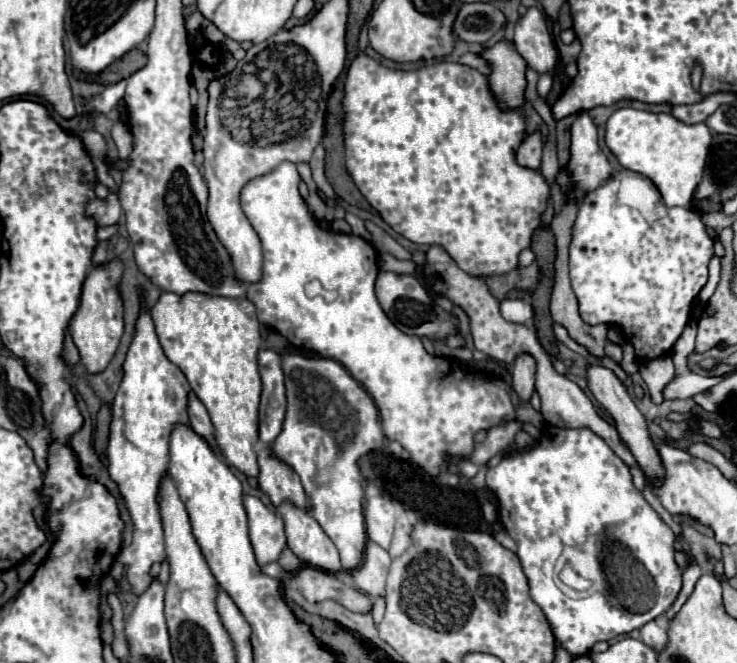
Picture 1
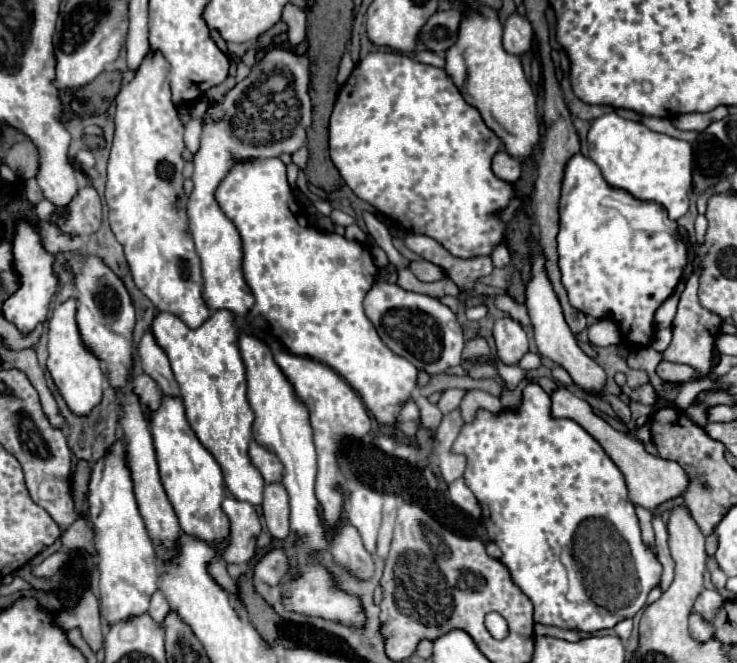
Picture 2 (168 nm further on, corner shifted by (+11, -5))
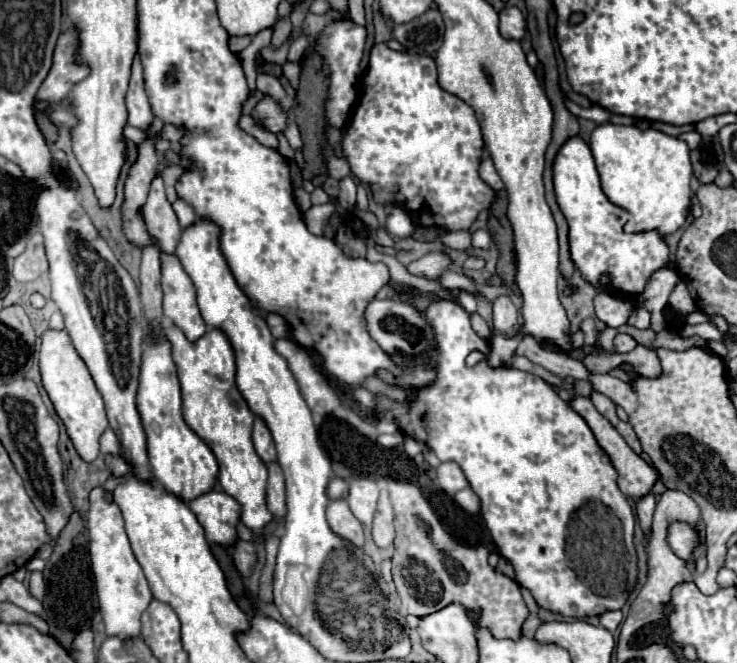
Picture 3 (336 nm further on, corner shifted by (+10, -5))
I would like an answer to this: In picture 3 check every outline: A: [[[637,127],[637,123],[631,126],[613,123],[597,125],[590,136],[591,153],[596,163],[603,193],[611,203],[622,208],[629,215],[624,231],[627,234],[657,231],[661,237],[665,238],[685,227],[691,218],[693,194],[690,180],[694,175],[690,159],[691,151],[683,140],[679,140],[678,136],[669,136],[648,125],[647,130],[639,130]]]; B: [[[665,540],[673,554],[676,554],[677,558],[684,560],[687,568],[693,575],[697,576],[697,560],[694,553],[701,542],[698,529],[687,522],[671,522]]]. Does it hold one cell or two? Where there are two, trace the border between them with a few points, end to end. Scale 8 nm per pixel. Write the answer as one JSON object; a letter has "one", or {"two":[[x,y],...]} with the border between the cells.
{"A":"one","B":"one"}

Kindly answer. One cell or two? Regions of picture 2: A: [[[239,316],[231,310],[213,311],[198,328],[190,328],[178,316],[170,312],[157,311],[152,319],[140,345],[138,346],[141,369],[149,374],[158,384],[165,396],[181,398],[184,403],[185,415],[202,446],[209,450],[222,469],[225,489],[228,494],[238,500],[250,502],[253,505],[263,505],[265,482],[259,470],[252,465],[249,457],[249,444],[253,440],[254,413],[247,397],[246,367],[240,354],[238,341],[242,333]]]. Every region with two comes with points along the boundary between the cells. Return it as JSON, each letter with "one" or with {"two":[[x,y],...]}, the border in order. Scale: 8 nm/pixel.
{"A":{"two":[[150,328],[155,342],[167,357],[181,397]]}}

